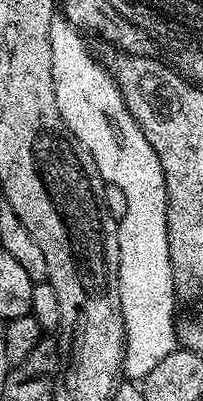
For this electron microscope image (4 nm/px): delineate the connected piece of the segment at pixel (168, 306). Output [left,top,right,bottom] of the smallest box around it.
[49,16,177,380]

